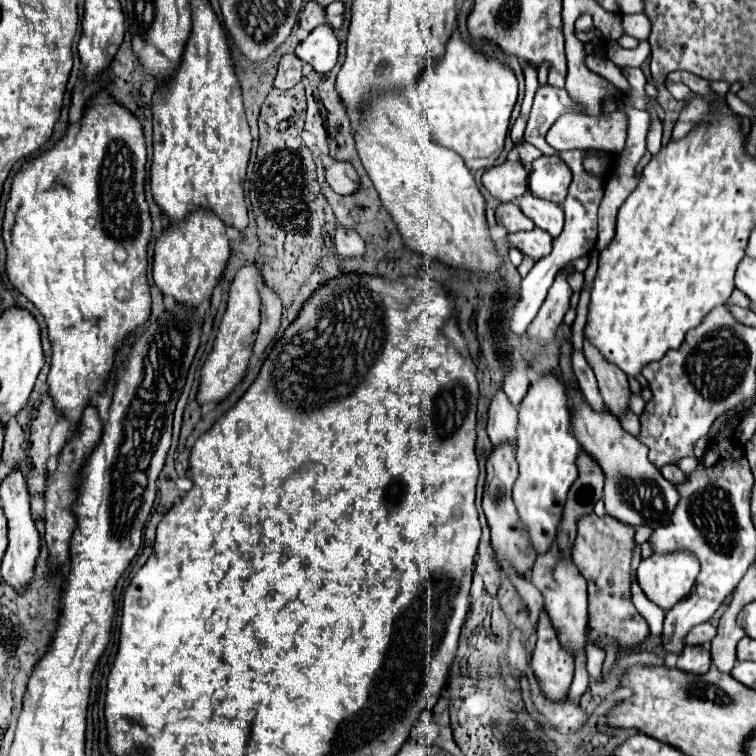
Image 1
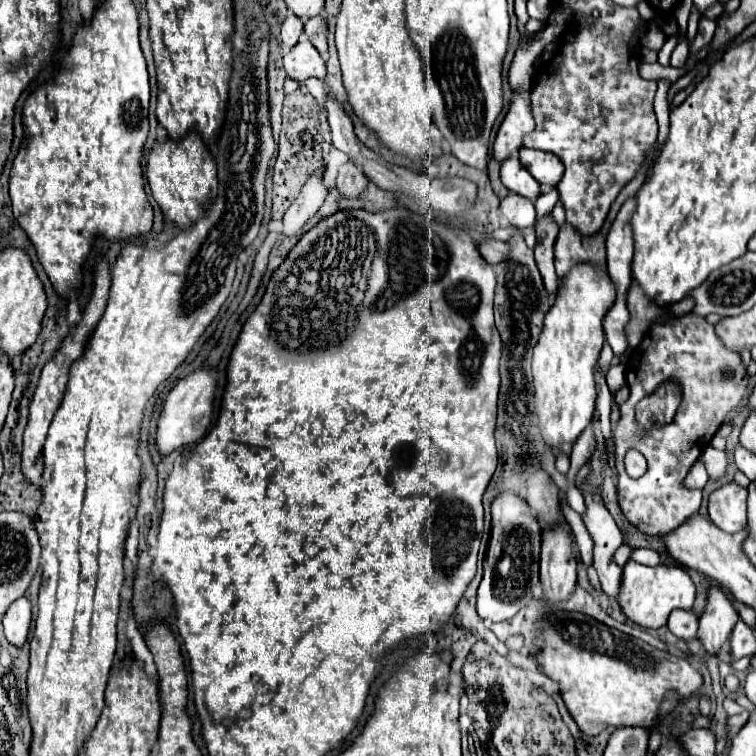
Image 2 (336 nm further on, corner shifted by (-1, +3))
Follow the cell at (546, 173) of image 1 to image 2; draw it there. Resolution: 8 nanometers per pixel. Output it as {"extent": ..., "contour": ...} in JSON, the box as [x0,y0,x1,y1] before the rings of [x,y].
{"extent":[519,147,563,187],"contour":[[[523,147],[519,153],[519,159],[521,159],[523,167],[543,185],[555,187],[563,175],[563,165],[561,165],[559,157],[553,153]]]}

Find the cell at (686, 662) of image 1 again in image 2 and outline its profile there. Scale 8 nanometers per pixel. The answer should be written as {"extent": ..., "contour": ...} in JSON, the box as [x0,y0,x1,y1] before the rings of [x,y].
{"extent":[697,587,739,655],"contour":[[[711,587],[709,603],[703,615],[699,617],[699,631],[697,631],[697,639],[701,641],[705,653],[717,655],[721,647],[727,643],[733,631],[733,625],[737,621],[739,621],[739,615],[729,603],[729,599],[717,587]]]}

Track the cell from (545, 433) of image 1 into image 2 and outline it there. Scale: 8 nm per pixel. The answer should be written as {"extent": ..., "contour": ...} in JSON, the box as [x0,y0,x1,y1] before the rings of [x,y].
{"extent":[533,265,615,451],"contour":[[[581,265],[581,269],[573,269],[569,273],[569,281],[559,287],[557,297],[549,313],[545,315],[543,333],[533,347],[533,385],[535,385],[535,413],[539,419],[539,429],[545,445],[555,451],[563,451],[563,445],[573,445],[583,429],[591,423],[595,413],[595,379],[593,369],[599,359],[599,351],[603,347],[603,317],[607,309],[615,301],[615,285],[609,281],[609,275],[593,269],[589,265]]]}

